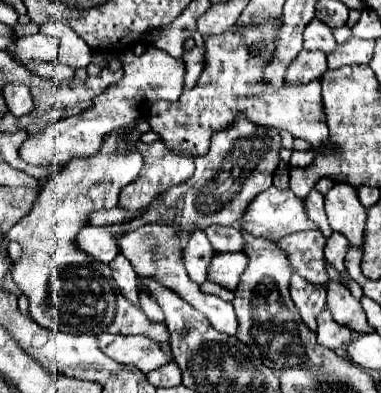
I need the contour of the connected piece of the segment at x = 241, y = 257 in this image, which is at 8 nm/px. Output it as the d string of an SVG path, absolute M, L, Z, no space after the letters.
M243 250L215 252L207 268L207 280L227 290L235 290L239 286L239 280L245 268L247 268L247 254Z

